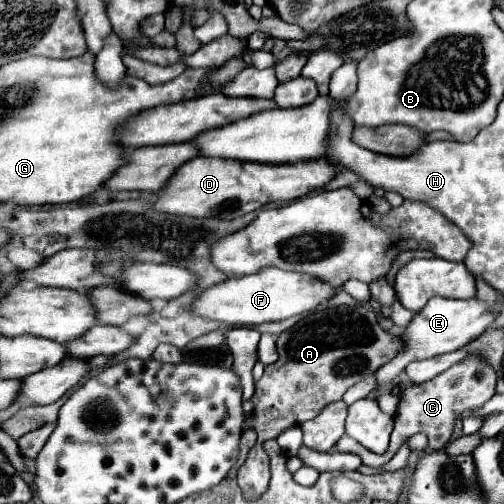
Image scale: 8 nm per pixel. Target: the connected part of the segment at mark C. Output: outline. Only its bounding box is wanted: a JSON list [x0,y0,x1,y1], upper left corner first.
[331,355,497,467]

